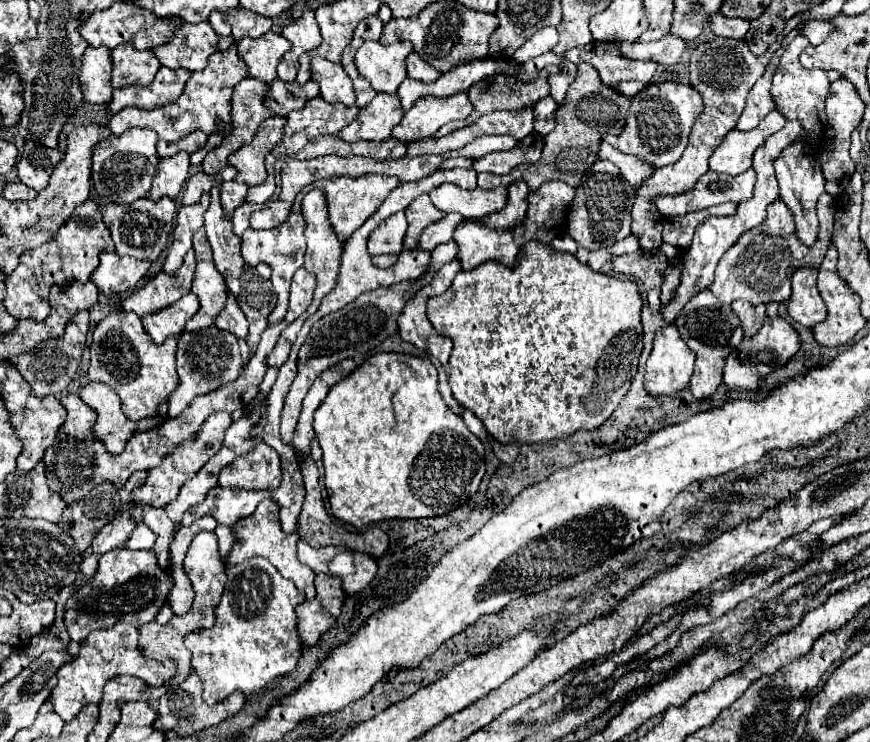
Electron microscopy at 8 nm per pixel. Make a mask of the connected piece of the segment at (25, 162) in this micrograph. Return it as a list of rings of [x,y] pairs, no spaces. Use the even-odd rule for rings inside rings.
[[[33,140],[25,142],[25,150],[21,160],[17,162],[19,180],[33,190],[43,190],[53,168],[63,160],[63,154],[55,148],[47,148],[43,144],[35,144]]]

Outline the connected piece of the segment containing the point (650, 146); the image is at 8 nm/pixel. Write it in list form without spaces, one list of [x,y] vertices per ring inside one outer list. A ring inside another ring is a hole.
[[[659,82],[643,88],[629,106],[623,132],[619,136],[605,134],[605,140],[615,146],[621,152],[643,156],[645,160],[651,160],[655,168],[673,164],[681,158],[687,136],[691,132],[691,124],[697,120],[699,112],[703,110],[703,100],[695,88],[681,82]]]

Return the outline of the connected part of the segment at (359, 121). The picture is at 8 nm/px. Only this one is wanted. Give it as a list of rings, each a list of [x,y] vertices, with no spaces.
[[[377,94],[371,104],[361,108],[359,116],[339,132],[347,142],[355,140],[387,140],[391,130],[401,122],[405,110],[401,108],[399,96],[395,94]]]

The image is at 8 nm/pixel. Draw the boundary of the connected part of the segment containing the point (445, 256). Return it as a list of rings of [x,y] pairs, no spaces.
[[[453,240],[439,244],[433,252],[431,252],[431,264],[429,270],[425,272],[425,276],[421,276],[417,282],[407,282],[407,284],[395,284],[391,288],[379,288],[379,290],[371,290],[365,292],[363,296],[359,296],[355,302],[347,304],[345,308],[321,318],[309,332],[301,352],[299,352],[299,372],[295,382],[291,384],[291,390],[285,398],[285,406],[281,412],[281,440],[285,444],[291,444],[293,434],[295,434],[295,424],[299,420],[299,412],[301,412],[301,402],[305,398],[305,394],[309,392],[311,384],[315,382],[315,378],[335,366],[337,362],[345,360],[345,358],[357,358],[359,354],[369,352],[371,348],[375,348],[377,344],[381,344],[385,338],[393,336],[397,332],[397,318],[403,310],[403,306],[407,304],[407,300],[411,300],[425,284],[429,284],[429,280],[433,278],[433,274],[447,262],[451,262],[457,256],[457,244]]]

